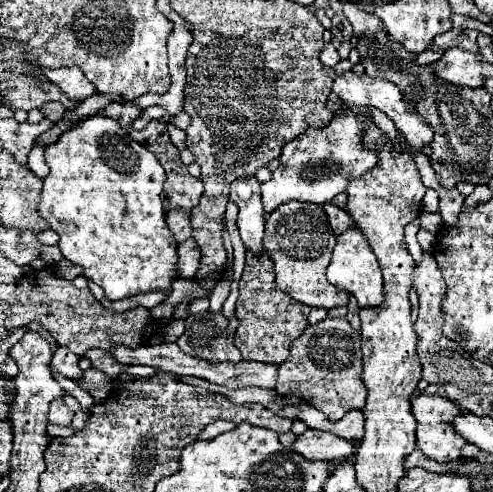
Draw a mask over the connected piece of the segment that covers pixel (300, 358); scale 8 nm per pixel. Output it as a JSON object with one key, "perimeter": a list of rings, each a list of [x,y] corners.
{"perimeter":[[[323,319],[309,325],[303,335],[291,343],[287,361],[279,365],[275,389],[281,395],[297,393],[323,411],[327,419],[339,421],[347,411],[365,407],[367,387],[363,387],[363,379],[359,379],[363,373],[361,363],[361,333],[355,331],[347,319]]]}

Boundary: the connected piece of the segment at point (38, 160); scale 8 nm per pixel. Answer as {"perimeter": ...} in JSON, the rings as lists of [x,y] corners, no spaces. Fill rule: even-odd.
{"perimeter":[[[35,145],[31,149],[31,153],[27,155],[27,163],[29,163],[31,171],[35,171],[37,177],[45,177],[47,171],[49,171],[49,167],[45,163],[45,157],[43,157],[43,147],[41,145]]]}

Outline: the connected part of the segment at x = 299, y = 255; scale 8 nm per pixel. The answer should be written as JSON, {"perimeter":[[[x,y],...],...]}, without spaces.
{"perimeter":[[[289,201],[285,205],[279,205],[267,217],[263,249],[275,265],[277,287],[283,289],[293,299],[297,299],[299,303],[319,309],[333,309],[347,305],[349,293],[331,285],[325,277],[325,269],[331,261],[333,247],[335,247],[335,233],[331,231],[331,225],[321,205]]]}

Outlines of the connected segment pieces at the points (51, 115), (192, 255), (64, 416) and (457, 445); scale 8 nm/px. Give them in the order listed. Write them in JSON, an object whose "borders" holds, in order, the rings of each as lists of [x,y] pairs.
{"borders":[[[[51,101],[51,103],[45,103],[43,111],[45,111],[45,117],[47,117],[51,123],[57,123],[57,121],[63,119],[65,107],[63,107],[61,103],[57,103],[57,101]]],[[[187,239],[185,243],[181,243],[177,247],[177,275],[179,277],[195,277],[195,271],[199,267],[199,259],[201,259],[201,253],[199,253],[199,247],[193,239]]],[[[53,401],[49,407],[49,423],[55,425],[71,425],[73,411],[63,401]]],[[[415,393],[411,397],[411,411],[417,419],[417,447],[429,457],[435,459],[443,465],[447,463],[455,463],[461,459],[461,449],[465,445],[465,439],[459,437],[453,429],[451,429],[451,415],[455,417],[459,413],[459,407],[455,407],[455,403],[451,403],[447,397],[441,395],[419,395]]]]}

